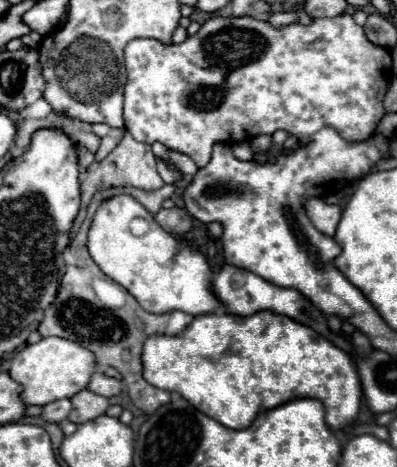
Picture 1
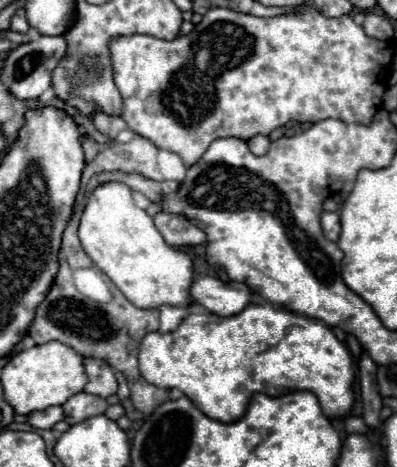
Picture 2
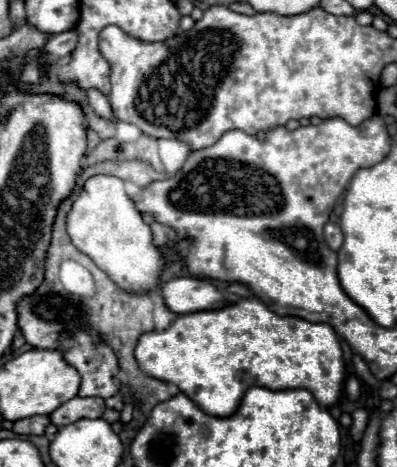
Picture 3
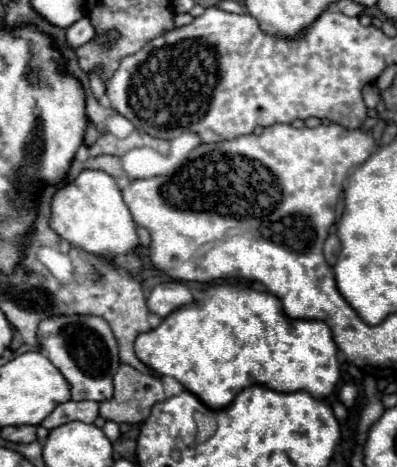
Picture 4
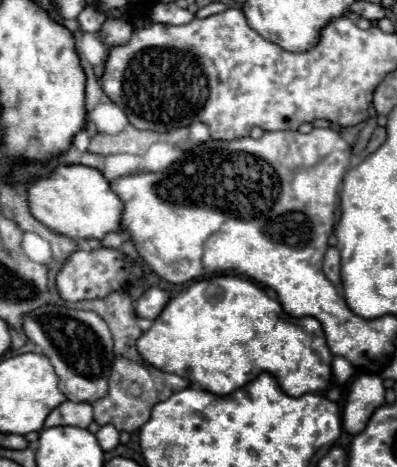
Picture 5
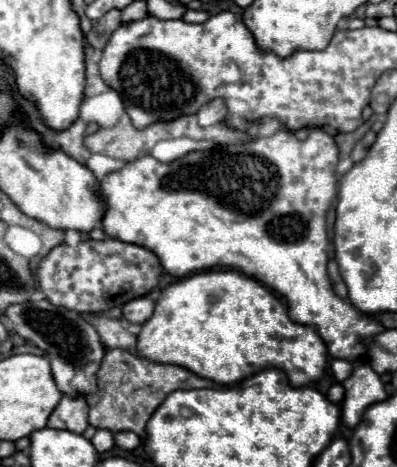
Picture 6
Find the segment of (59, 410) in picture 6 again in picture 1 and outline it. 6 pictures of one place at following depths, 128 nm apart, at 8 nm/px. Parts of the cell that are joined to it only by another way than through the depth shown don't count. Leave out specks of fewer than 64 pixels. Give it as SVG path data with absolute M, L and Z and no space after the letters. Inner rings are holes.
M82 390L76 396L72 396L72 412L70 412L68 420L74 424L84 424L88 420L94 420L96 416L102 416L108 406L110 406L108 398Z

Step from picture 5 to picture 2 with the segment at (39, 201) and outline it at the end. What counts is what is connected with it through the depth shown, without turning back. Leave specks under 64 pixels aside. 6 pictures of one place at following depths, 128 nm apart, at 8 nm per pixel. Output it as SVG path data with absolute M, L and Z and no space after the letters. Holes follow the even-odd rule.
M106 182L98 186L82 212L80 226L78 226L78 238L84 248L84 252L92 258L92 262L116 284L116 288L138 308L160 308L160 304L176 304L176 306L190 306L190 282L192 282L192 262L190 256L168 246L160 232L154 226L148 226L152 218L134 204L132 192L122 182Z

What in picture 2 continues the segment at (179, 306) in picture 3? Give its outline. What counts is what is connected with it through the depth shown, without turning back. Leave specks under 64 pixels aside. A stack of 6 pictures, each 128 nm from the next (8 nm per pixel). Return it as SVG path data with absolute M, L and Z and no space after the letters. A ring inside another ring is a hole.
M204 276L194 278L194 282L190 284L190 298L194 304L204 306L212 314L234 316L250 302L252 292L248 288L248 300L246 300L246 284L240 282L224 284L218 278Z

